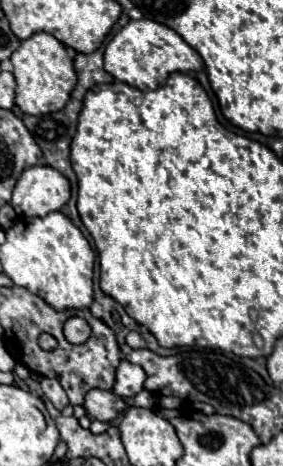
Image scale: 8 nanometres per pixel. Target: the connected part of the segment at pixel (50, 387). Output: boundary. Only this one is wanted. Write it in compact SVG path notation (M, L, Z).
M41 378L41 388L43 388L43 394L53 402L53 406L57 410L63 410L67 404L69 404L69 398L63 390L63 386L57 382L57 380L51 380L51 378Z

